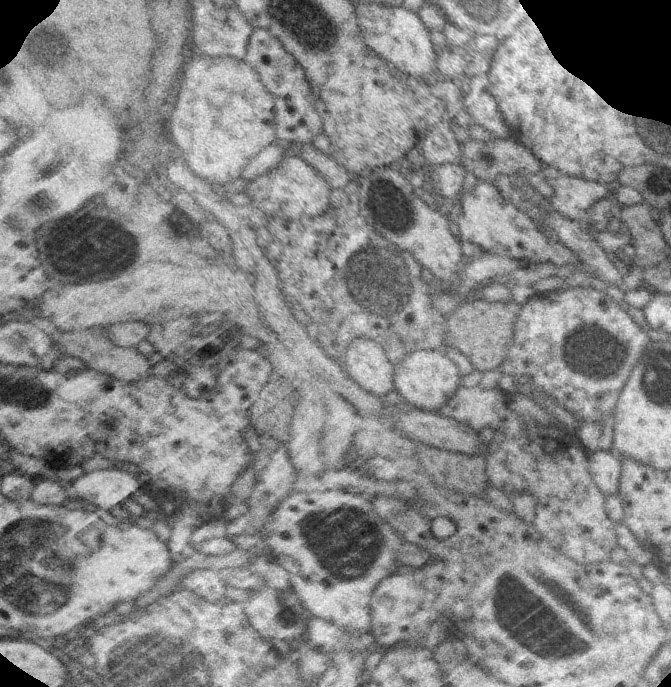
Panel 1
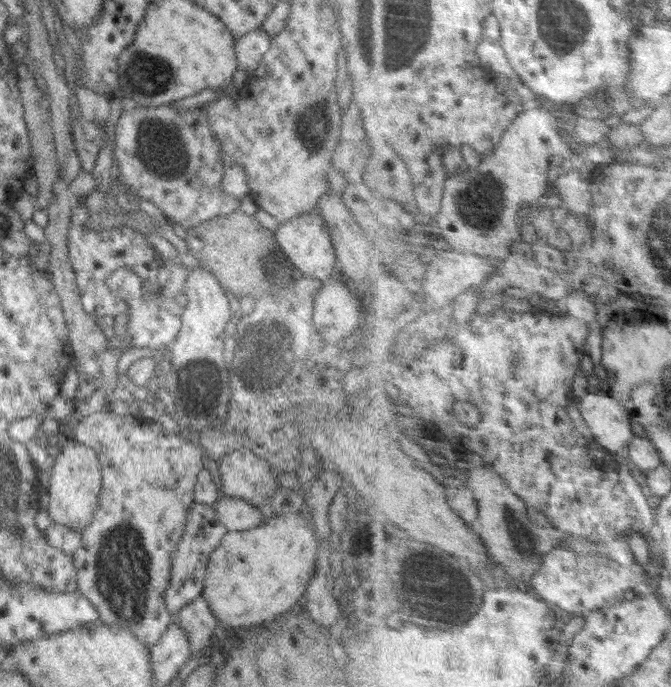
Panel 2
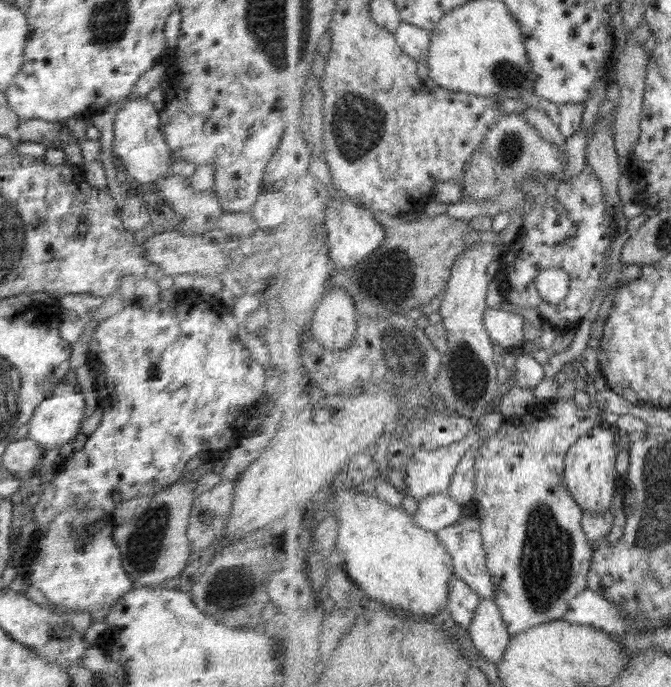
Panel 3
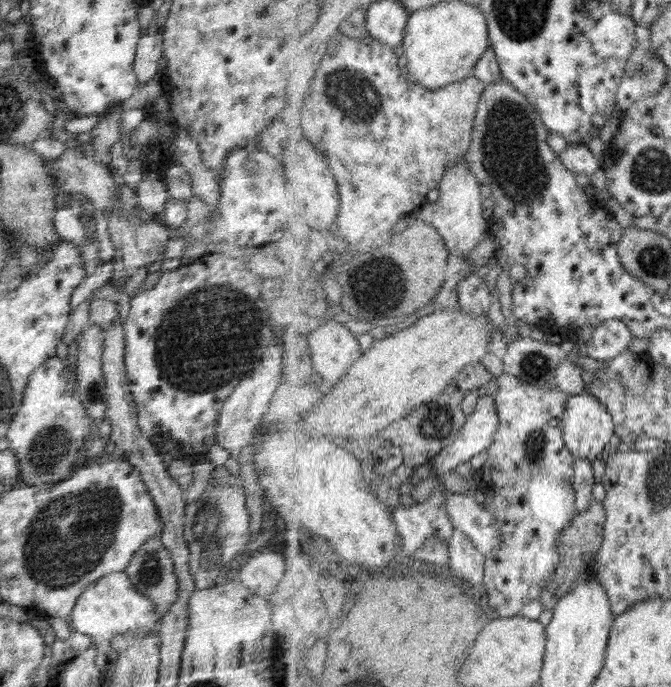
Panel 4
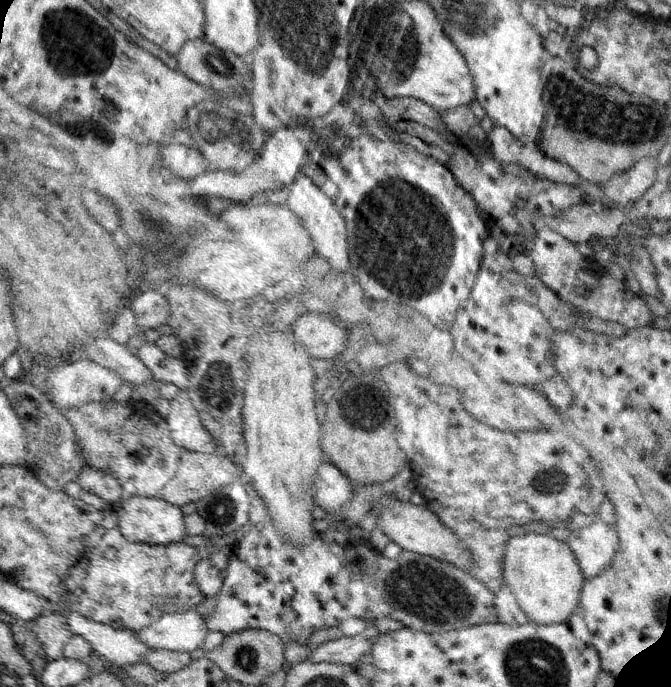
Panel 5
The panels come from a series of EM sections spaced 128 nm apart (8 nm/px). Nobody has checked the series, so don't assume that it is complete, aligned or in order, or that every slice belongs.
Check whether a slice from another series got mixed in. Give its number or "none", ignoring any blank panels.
none

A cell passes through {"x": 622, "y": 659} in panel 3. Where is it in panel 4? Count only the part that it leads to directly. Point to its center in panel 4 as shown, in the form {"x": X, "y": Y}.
{"x": 507, "y": 657}

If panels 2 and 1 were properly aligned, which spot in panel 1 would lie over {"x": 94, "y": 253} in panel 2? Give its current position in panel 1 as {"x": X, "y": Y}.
{"x": 566, "y": 228}

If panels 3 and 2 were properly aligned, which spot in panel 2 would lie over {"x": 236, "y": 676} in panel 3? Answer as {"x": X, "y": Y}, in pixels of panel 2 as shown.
{"x": 434, "y": 676}

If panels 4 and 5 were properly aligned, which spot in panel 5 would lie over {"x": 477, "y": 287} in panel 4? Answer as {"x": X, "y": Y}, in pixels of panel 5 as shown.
{"x": 312, "y": 495}

